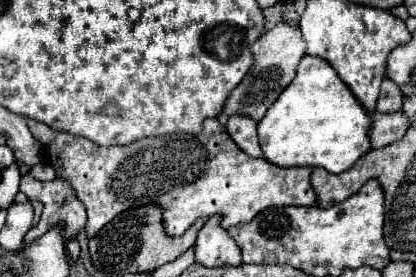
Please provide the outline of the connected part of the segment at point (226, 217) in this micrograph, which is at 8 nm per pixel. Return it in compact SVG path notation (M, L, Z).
M29 120L31 134L43 144L45 158L53 164L57 176L71 182L77 198L87 208L87 234L93 238L115 214L125 208L139 204L159 202L165 216L165 232L171 236L181 236L197 218L223 214L223 228L251 222L261 210L271 206L313 206L317 204L317 194L309 182L311 168L281 168L265 158L247 156L227 134L225 126L217 120L205 120L205 130L199 134L173 134L163 138L143 138L129 146L99 146L87 138L55 132L43 122Z

